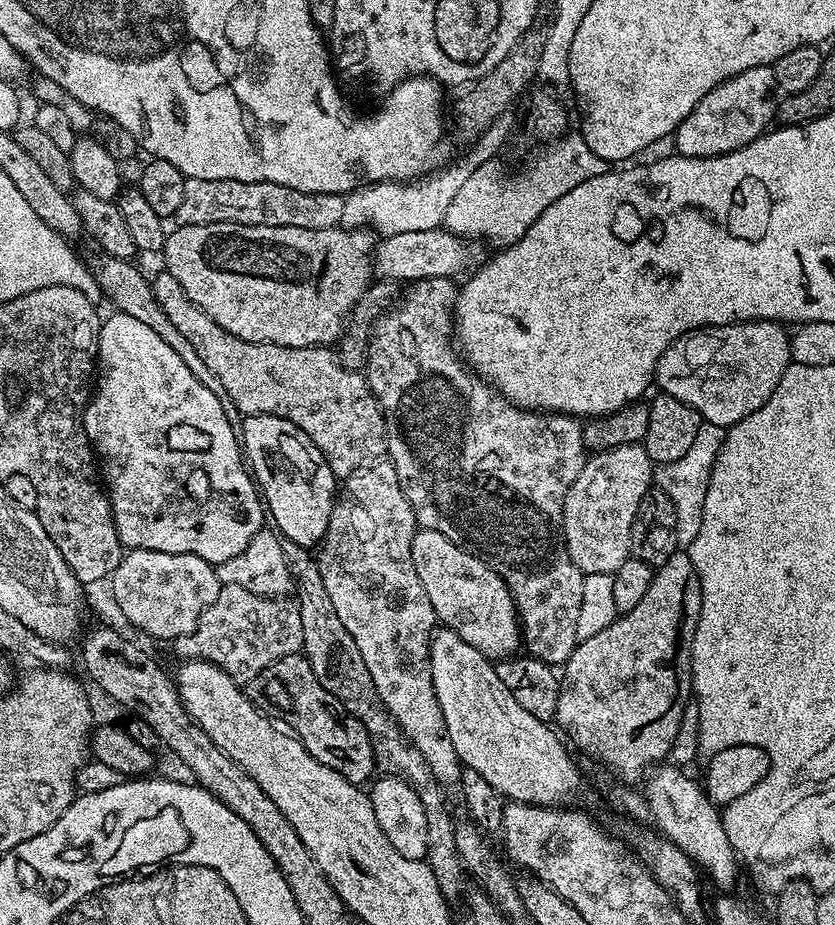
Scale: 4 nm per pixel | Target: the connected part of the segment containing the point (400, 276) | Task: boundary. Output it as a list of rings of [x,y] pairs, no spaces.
[[[443,227],[434,230],[414,230],[407,234],[383,237],[372,253],[372,266],[375,275],[382,280],[413,282],[424,277],[460,278],[484,263],[486,251],[484,252],[483,247],[485,245],[479,239],[464,239]]]

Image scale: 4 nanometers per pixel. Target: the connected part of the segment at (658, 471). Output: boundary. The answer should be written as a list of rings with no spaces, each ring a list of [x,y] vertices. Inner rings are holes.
[[[701,422],[698,426],[698,438],[694,438],[694,446],[690,446],[690,450],[682,454],[682,458],[669,464],[661,464],[655,469],[655,487],[669,496],[677,512],[677,542],[681,549],[688,549],[694,538],[698,538],[698,526],[702,526],[706,490],[710,486],[714,462],[718,458],[721,446],[724,445],[725,431],[717,424]]]

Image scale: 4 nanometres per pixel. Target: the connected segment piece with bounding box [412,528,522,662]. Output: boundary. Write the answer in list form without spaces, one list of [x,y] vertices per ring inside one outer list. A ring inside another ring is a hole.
[[[420,528],[412,539],[412,557],[414,570],[418,570],[418,578],[422,578],[422,586],[426,590],[426,598],[430,598],[430,606],[434,606],[437,621],[443,627],[457,632],[462,642],[470,642],[474,650],[478,650],[489,660],[495,662],[509,656],[515,656],[522,648],[522,625],[506,582],[485,560],[478,559],[473,552],[460,548],[450,538],[438,534],[438,530]]]

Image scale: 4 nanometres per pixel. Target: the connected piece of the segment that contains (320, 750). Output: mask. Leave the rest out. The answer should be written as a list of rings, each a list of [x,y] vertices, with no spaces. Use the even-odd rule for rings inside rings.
[[[297,654],[278,658],[278,662],[266,666],[266,670],[262,670],[262,674],[247,681],[246,691],[248,701],[255,708],[259,708],[265,716],[290,730],[296,739],[303,742],[304,749],[314,758],[318,758],[318,762],[330,766],[351,784],[364,786],[373,779],[372,772],[377,771],[376,759],[370,742],[370,734],[366,734],[366,726],[362,726],[362,722],[358,722],[358,718],[351,716],[338,702],[338,698],[334,698],[334,694],[330,694],[330,690],[326,690],[326,686],[322,686],[322,682],[318,682],[318,678],[314,678],[314,670],[310,670],[310,662],[305,656]]]

